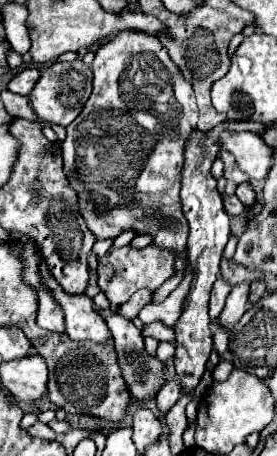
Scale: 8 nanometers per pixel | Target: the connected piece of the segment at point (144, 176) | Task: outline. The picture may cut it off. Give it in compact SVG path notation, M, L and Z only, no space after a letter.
M122 30L102 42L96 50L92 70L94 90L80 116L66 128L66 140L62 142L64 174L70 188L78 192L78 212L96 240L116 238L126 230L134 230L136 234L152 236L154 246L166 248L186 262L184 278L178 288L170 292L162 304L146 304L138 314L142 324L160 320L174 326L182 314L182 304L192 282L192 270L188 264L188 224L178 196L178 172L182 168L182 144L198 120L194 92L180 70L168 60L162 42L140 30Z

